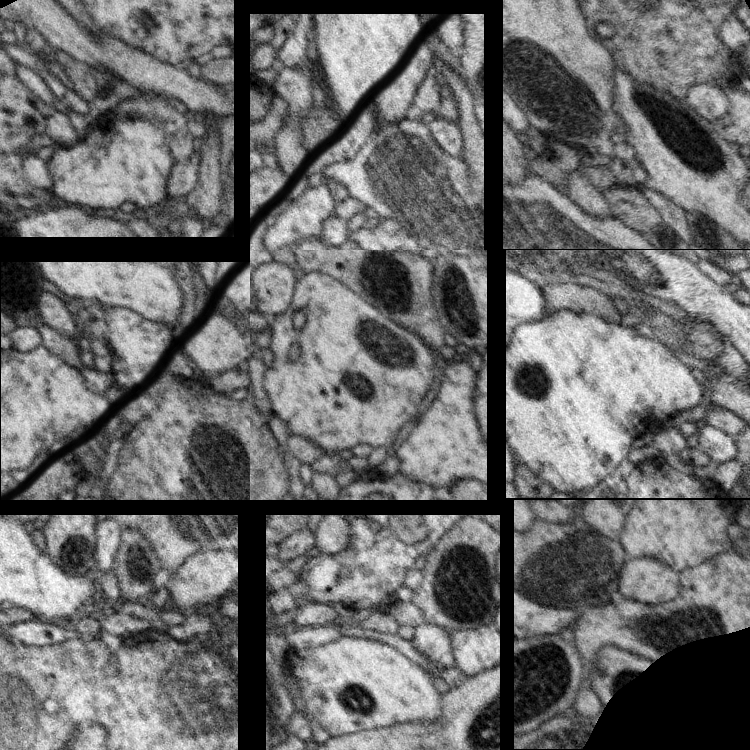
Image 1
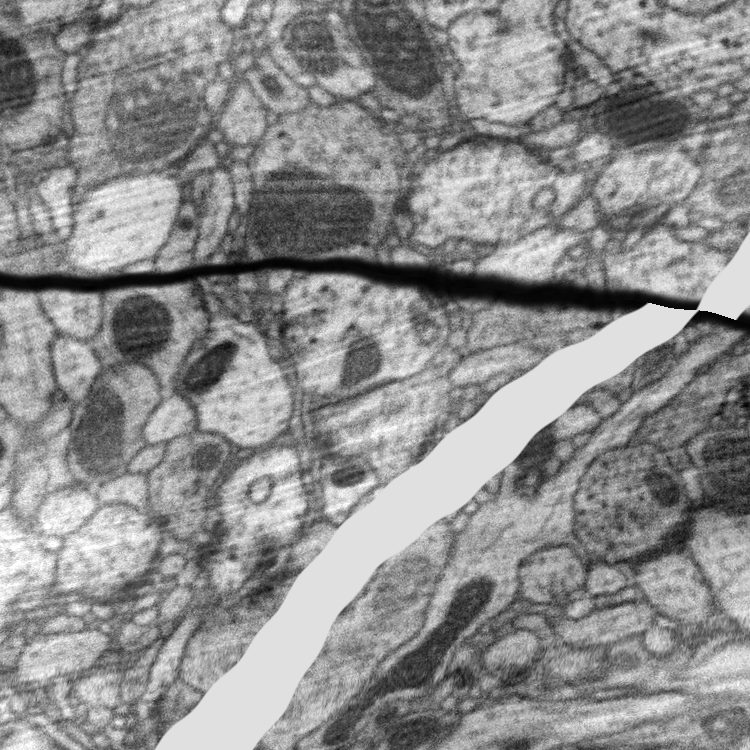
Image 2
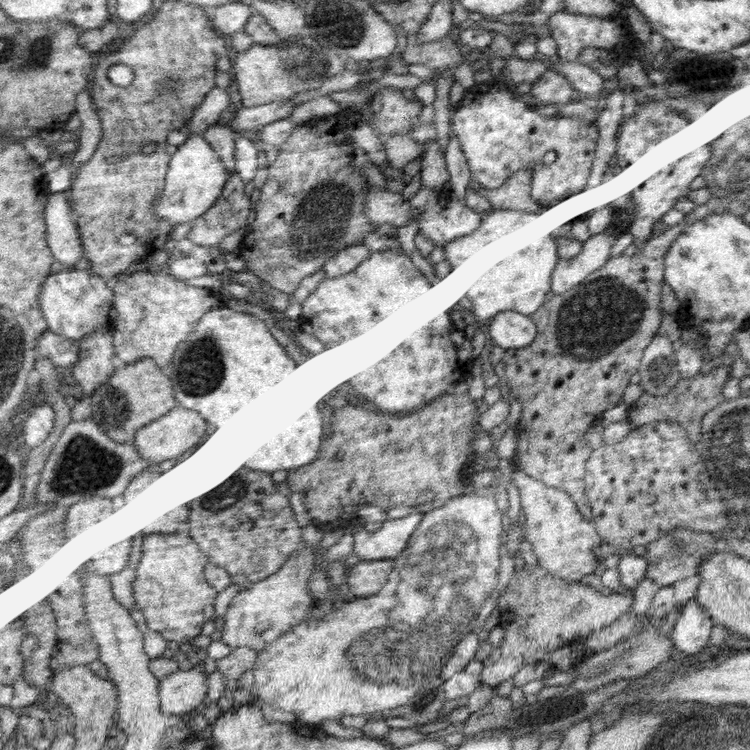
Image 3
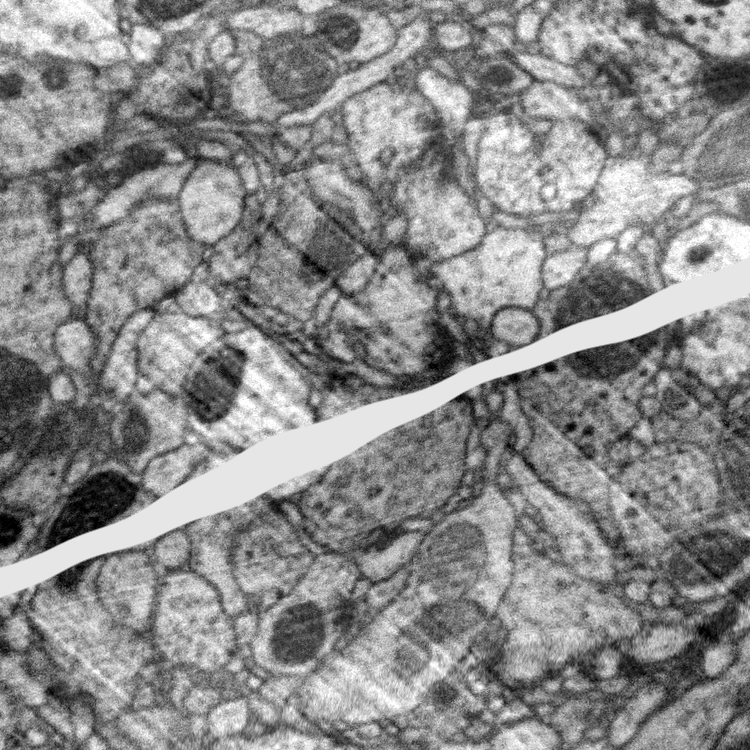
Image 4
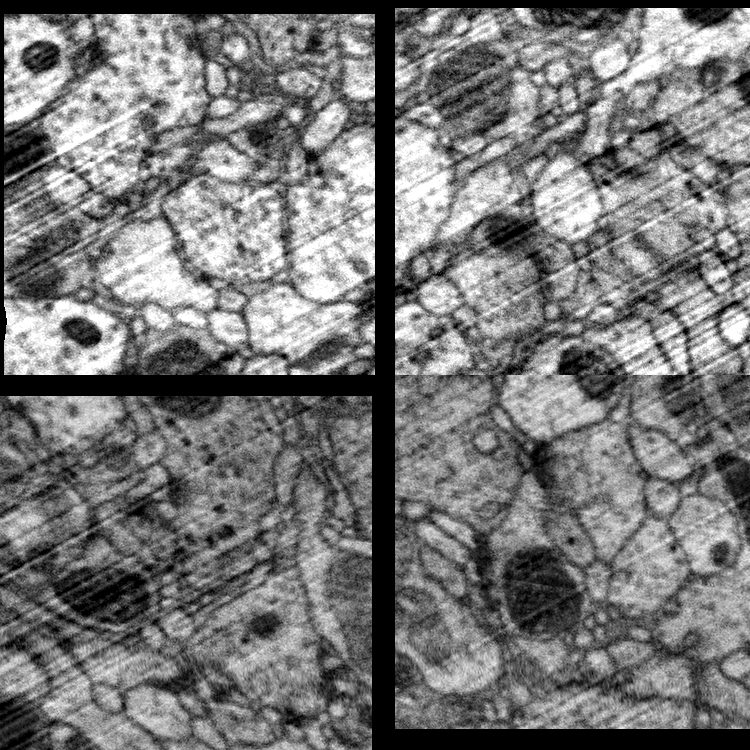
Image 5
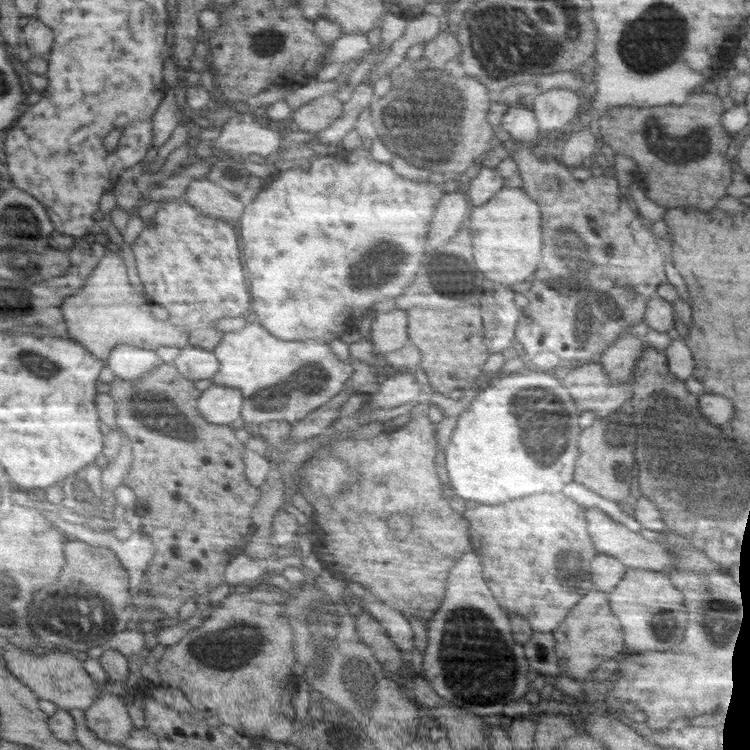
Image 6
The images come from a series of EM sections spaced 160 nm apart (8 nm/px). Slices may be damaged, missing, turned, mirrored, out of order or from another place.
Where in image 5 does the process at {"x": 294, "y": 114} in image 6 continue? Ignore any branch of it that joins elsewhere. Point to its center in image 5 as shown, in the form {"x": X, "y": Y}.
{"x": 367, "y": 78}

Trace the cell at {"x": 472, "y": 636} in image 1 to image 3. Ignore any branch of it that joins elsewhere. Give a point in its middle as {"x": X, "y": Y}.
{"x": 73, "y": 303}

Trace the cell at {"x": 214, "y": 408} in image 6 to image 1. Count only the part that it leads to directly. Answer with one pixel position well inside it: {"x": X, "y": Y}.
{"x": 273, "y": 283}

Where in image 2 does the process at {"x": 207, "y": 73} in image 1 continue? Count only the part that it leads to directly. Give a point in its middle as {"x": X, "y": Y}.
{"x": 676, "y": 424}

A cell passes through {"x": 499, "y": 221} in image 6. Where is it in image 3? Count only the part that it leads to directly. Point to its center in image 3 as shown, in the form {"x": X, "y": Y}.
{"x": 197, "y": 173}

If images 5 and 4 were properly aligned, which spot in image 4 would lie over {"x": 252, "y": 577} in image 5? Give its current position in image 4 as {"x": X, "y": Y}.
{"x": 553, "y": 545}

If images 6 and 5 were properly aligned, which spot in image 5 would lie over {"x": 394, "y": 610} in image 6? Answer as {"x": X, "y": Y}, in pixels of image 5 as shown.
{"x": 456, "y": 542}

